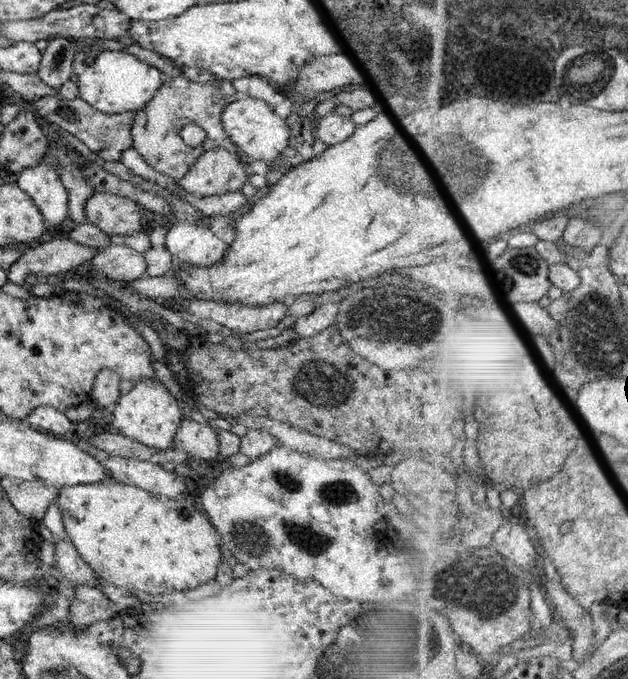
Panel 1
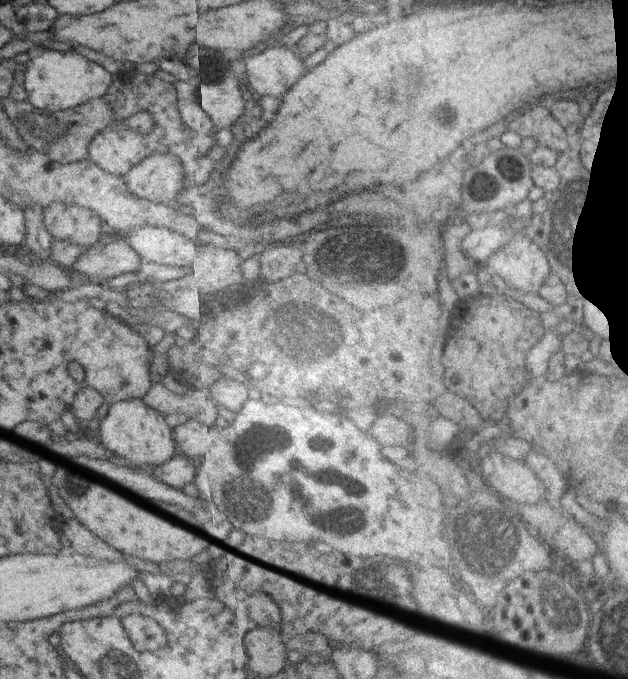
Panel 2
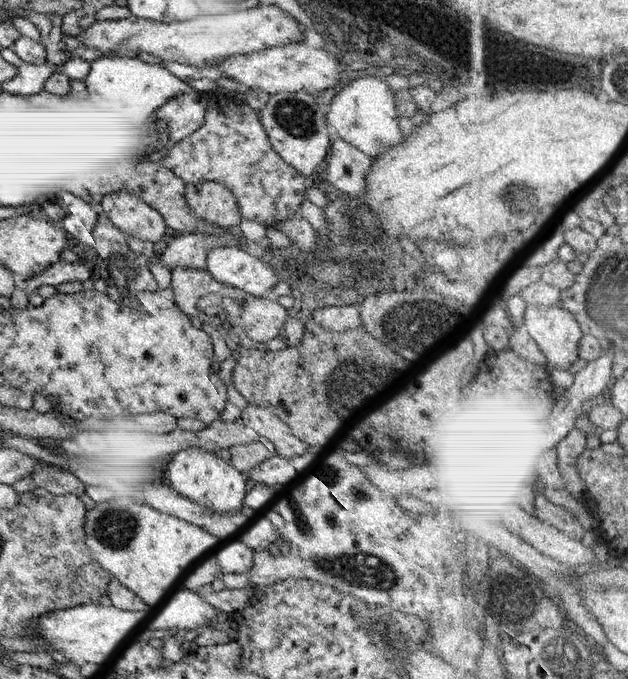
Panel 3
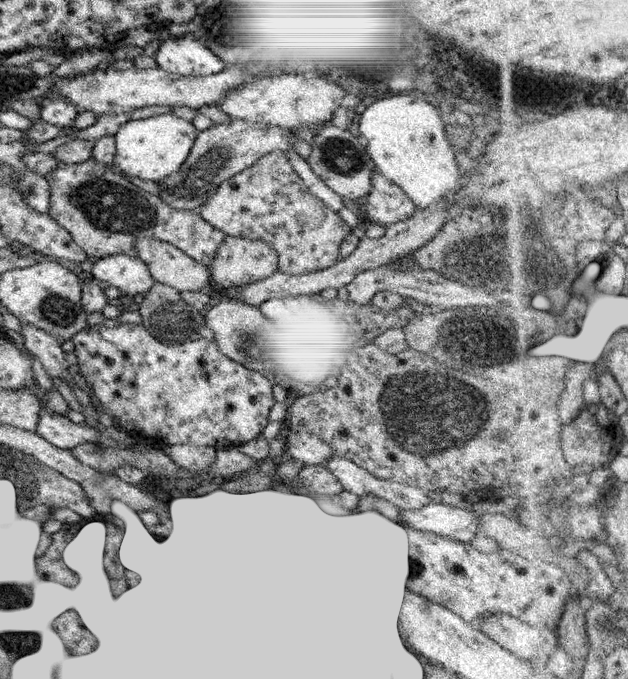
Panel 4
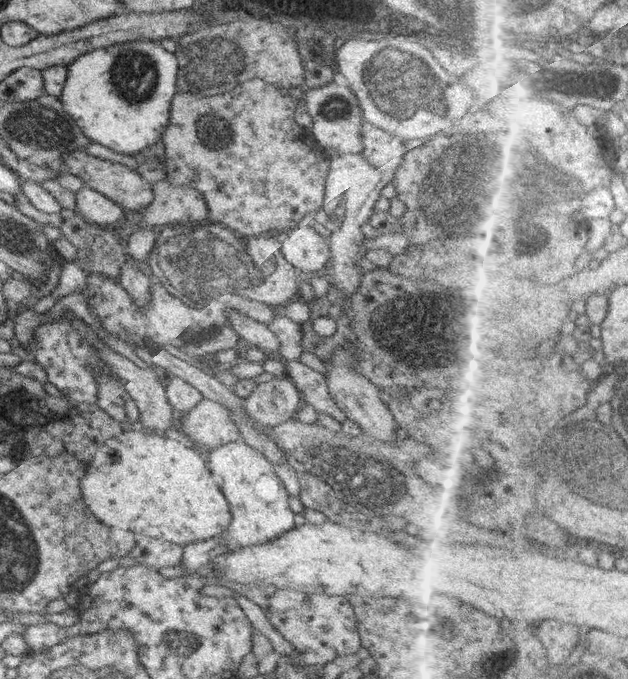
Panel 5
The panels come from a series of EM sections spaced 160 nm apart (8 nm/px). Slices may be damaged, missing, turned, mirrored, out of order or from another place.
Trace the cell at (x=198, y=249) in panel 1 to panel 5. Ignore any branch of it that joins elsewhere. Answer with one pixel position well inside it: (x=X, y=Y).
(x=307, y=252)

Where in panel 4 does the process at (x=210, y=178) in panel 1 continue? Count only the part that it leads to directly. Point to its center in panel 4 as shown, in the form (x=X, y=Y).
(x=239, y=261)

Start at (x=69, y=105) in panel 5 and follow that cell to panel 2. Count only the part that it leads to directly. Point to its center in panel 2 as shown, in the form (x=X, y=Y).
(x=55, y=81)

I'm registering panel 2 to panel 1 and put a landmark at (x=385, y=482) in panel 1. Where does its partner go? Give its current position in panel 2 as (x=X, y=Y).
(x=371, y=429)

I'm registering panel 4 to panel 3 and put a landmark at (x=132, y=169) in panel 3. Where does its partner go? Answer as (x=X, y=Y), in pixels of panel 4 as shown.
(x=176, y=224)

